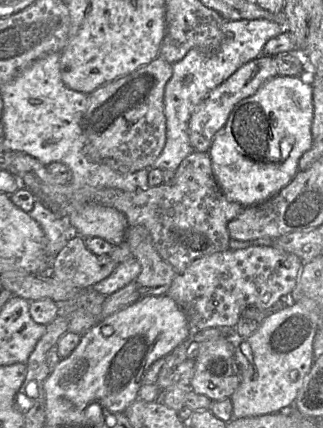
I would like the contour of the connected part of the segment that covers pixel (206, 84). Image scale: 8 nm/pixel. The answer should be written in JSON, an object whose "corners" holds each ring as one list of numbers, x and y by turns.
{"corners":[[267,19,224,21,222,25,223,38,219,51,213,56,205,56,197,49,191,49,180,61,172,64,173,73,164,91,164,114,166,118,166,142,161,154,150,168,176,171,180,163,194,152,189,141,189,120,194,108,217,86,222,84,244,64,263,55,265,44,286,28]]}

